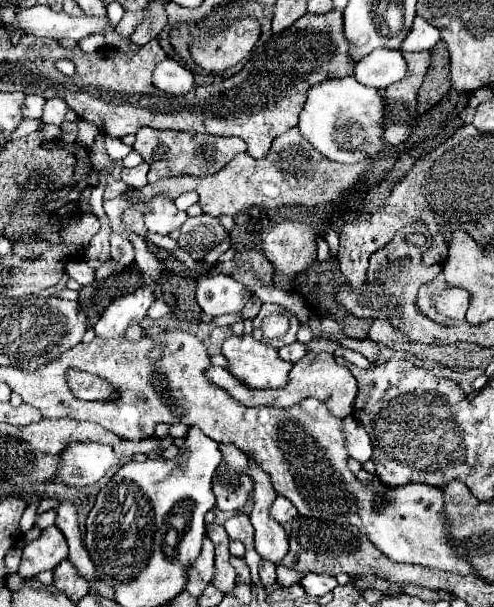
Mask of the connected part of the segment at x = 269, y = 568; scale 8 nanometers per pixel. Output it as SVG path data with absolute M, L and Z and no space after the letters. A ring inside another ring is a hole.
M260 562L260 580L264 586L272 586L276 582L276 566L272 562Z

